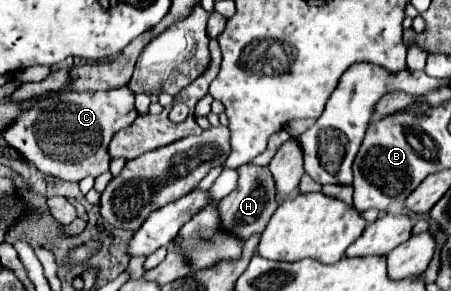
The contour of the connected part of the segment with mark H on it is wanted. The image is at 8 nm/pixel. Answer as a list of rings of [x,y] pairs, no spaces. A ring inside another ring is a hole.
[[[246,163],[246,165],[240,165],[236,171],[240,175],[238,187],[226,199],[222,199],[222,205],[218,207],[218,211],[220,211],[222,223],[226,225],[226,229],[230,229],[232,233],[238,233],[238,237],[242,239],[250,239],[252,235],[260,235],[264,231],[268,219],[278,207],[276,185],[274,185],[274,177],[268,167]]]

